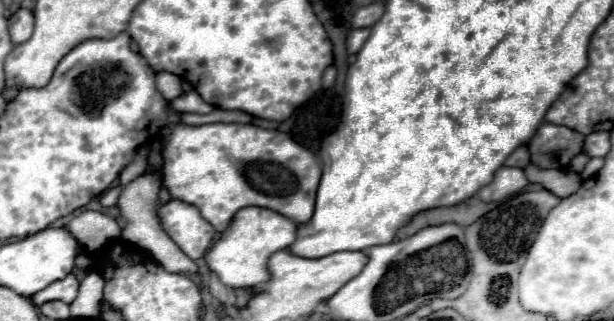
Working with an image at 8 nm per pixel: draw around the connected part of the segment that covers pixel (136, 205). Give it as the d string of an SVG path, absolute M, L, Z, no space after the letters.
M160 173L140 175L122 191L122 195L118 199L120 215L126 221L126 227L122 231L122 239L132 243L132 245L136 245L142 251L146 251L154 261L158 261L170 273L192 273L192 275L198 275L196 263L190 257L186 257L186 253L182 253L182 249L178 249L178 245L162 229L162 223L160 223L160 217L158 217L158 207L160 207L158 205L158 191L162 187L162 181L158 177L160 177Z

